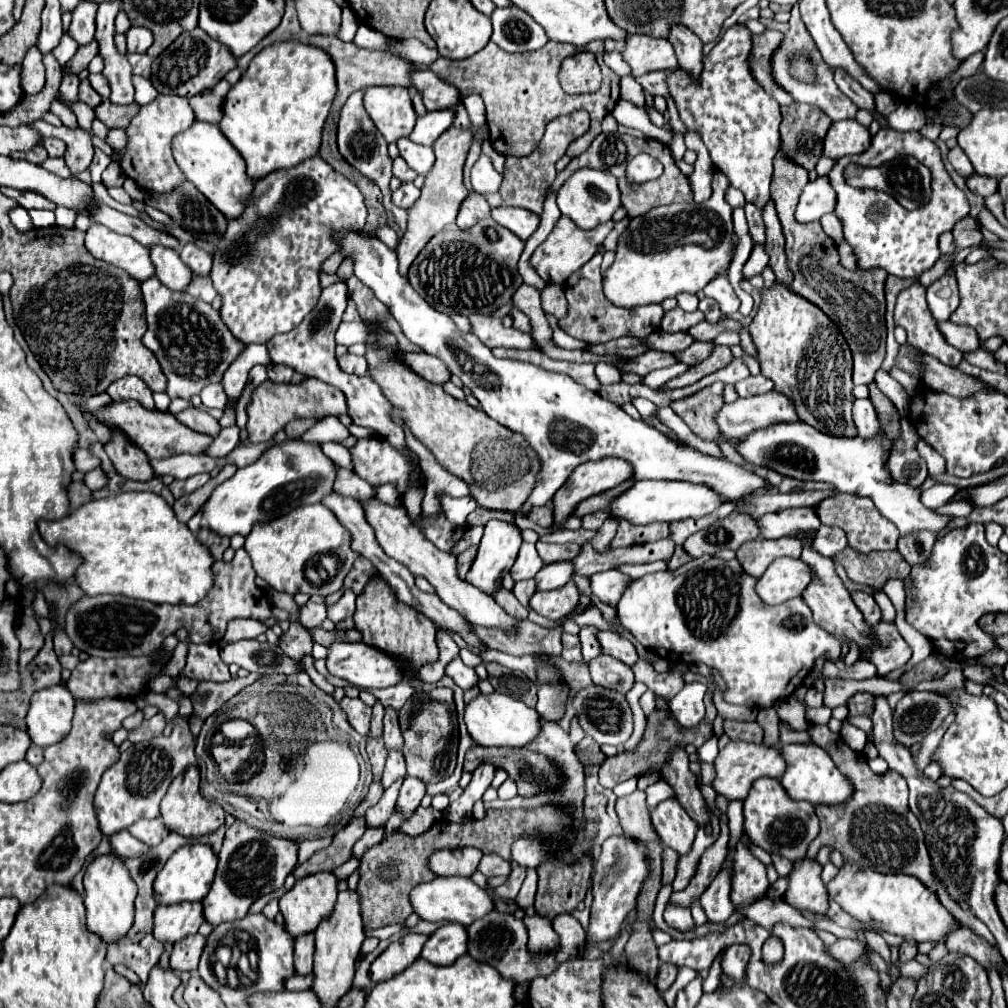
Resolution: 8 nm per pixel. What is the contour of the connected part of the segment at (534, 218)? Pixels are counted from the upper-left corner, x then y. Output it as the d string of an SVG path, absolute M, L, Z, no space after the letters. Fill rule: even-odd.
M507 205L491 209L491 217L499 225L513 231L523 241L527 241L533 235L533 231L539 227L539 215L533 215L533 211L513 209L513 207L507 207Z

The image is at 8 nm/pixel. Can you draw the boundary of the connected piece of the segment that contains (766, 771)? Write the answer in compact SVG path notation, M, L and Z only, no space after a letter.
M729 741L727 747L719 751L713 765L715 765L715 779L711 785L713 785L715 793L723 795L727 801L735 801L735 799L743 801L755 779L759 779L759 777L777 779L785 771L785 761L777 747L767 747L763 743L757 745L757 743L747 743L747 741Z

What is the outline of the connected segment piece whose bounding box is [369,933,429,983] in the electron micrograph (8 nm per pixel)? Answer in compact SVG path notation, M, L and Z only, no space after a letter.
M405 933L401 939L393 941L371 965L369 977L373 983L387 981L389 977L405 971L421 953L425 941L429 937L421 933Z

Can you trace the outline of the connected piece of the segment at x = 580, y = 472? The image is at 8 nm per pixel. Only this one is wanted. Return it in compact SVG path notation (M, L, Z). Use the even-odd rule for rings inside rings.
M597 459L597 463L583 463L569 475L569 483L553 495L555 521L565 521L573 507L593 493L617 487L621 481L633 477L633 469L623 459Z

